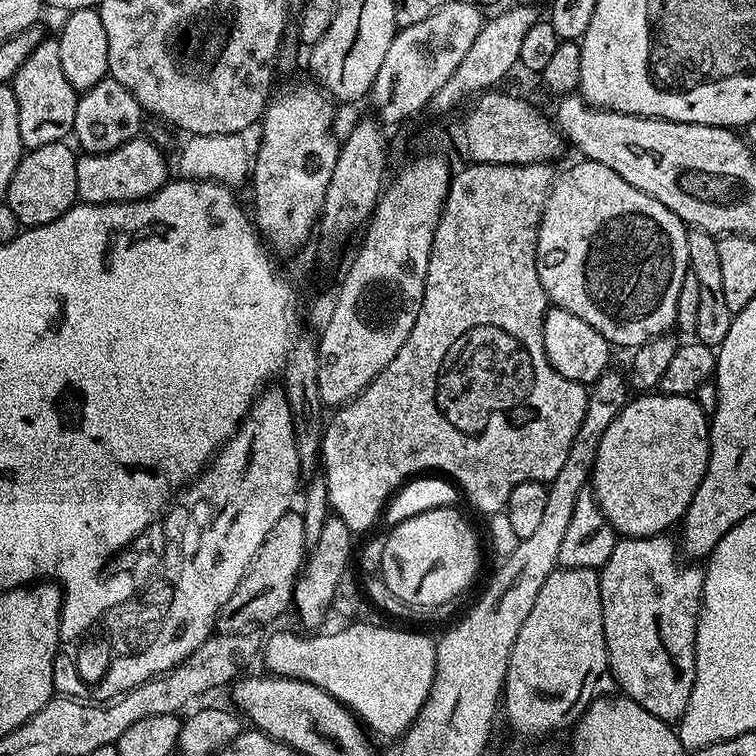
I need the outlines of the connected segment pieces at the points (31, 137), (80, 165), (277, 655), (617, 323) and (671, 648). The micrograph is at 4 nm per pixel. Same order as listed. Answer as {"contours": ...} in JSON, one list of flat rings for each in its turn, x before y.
{"contours":[[[41,39,40,44,34,46,30,58,22,62,12,77,10,86,18,102,18,134,25,149,59,144,72,136,78,93,74,86,70,86,70,81,62,71,62,58,58,58,58,39]],[[139,135,118,146,118,150,77,155,77,197,85,204,121,204,127,200,145,200,147,196,153,196,163,184,167,184,170,173,159,146,144,139,143,135]],[[352,622,347,626,340,626,337,632,328,632,325,636,316,636,320,634,304,634,308,636,299,636,296,632,276,632,272,637,265,639,262,644,262,664,264,664,269,673,274,676,289,676,295,680,305,680,311,684,317,684,322,690,326,690,337,702,343,704,344,707,352,711,352,715,362,721,363,727,367,729,373,737,381,736,384,740,395,741,397,738,403,737,408,727,414,722,414,718,418,718,418,714,422,710,422,706,426,702,426,698,430,694,430,686,436,677,436,645,433,637,423,636,420,632,403,632,400,628,379,628,376,622]],[[581,159,579,163,573,168,566,169,561,176,559,173,553,179,552,188,548,192,548,200,544,204,544,213,540,219,538,242,536,243,538,282,542,282,542,290,546,290,549,301,555,307,570,310,570,314,574,314,577,318,582,318,582,322,594,326,594,330,598,330,598,334,602,334,602,338,606,338,609,345,615,346,617,349,620,347,635,350,656,336,671,333,676,328,678,294,682,288,682,280,690,270,688,247,686,246,689,229,684,221,679,220,670,209,662,206,662,202,658,202,654,198,650,198,650,194,630,186,630,182,626,182,626,178,618,178,618,174,614,174,614,170,610,170,606,165,585,159]],[[661,534,617,539,610,558,599,569,598,575,600,597,604,603,602,626,606,638,608,672,616,679,620,687,617,689,638,702,642,710,650,710,654,718,678,722,686,714,686,706,690,706,690,690,694,690,696,627,700,617,700,595,704,592,704,574,699,567,682,559,677,541,670,537]]]}

